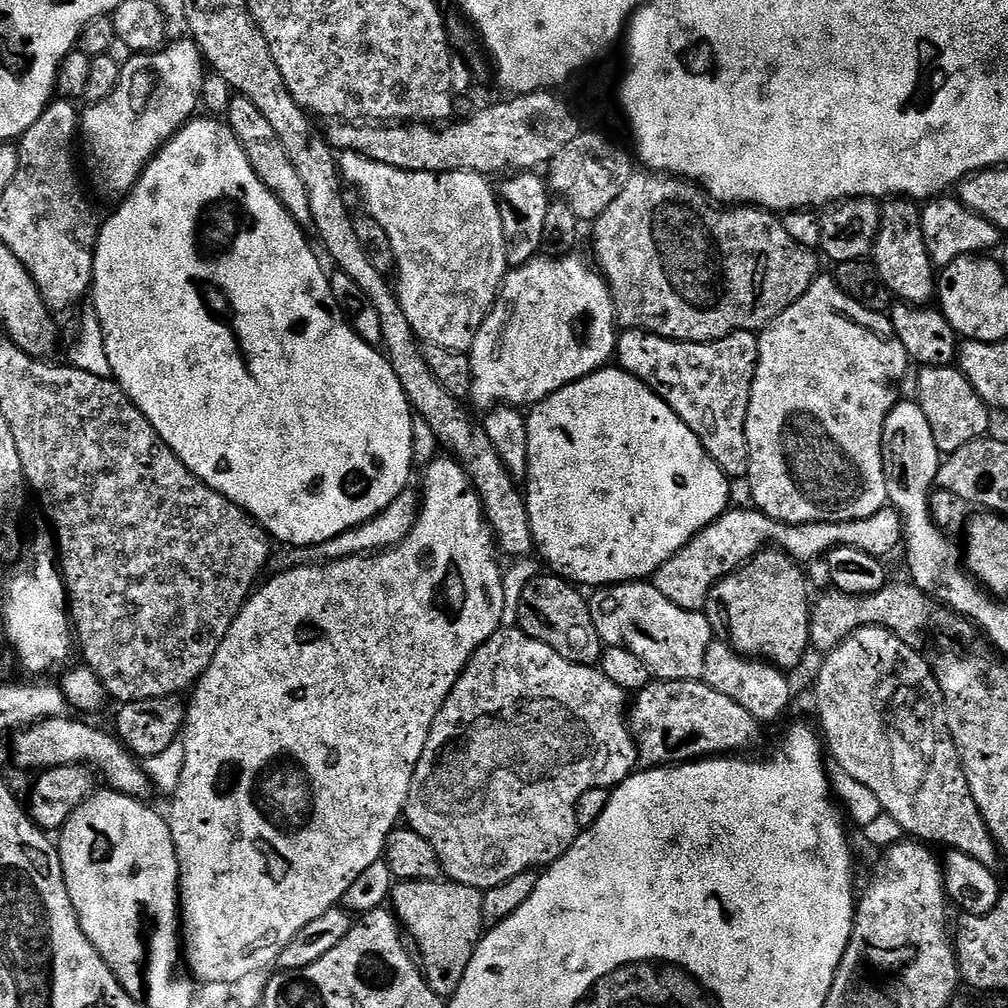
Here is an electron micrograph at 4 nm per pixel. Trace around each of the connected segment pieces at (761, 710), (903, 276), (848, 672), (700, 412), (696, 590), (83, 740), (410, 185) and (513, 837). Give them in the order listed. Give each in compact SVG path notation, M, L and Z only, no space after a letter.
M713 642L706 650L700 679L710 690L718 690L718 694L726 694L726 698L738 702L760 725L768 726L792 704L792 684L784 676L787 675L770 663L738 654L726 642Z
M888 198L880 204L880 229L873 242L871 263L897 301L928 306L938 292L938 272L926 250L920 229L920 208L907 198Z
M860 628L821 659L824 661L816 672L816 716L820 719L819 731L827 755L829 752L836 759L839 771L850 774L854 782L862 782L878 798L886 816L904 834L928 846L945 844L945 849L961 852L982 862L982 866L995 869L1000 858L996 842L970 794L960 756L947 731L938 723L937 713L936 716L932 713L928 684L930 688L933 669L912 647L888 628Z
M629 328L621 331L616 337L614 360L623 371L629 372L643 384L653 388L660 397L694 430L698 442L718 462L718 466L730 478L747 477L748 447L746 446L746 414L750 406L750 390L752 379L756 373L756 359L760 345L757 333L731 332L720 340L712 340L708 344L690 344L682 340L665 340L662 336L642 328Z
M891 506L857 520L823 520L809 524L783 524L756 511L755 507L747 507L729 507L656 571L654 583L662 598L670 598L670 602L674 602L674 606L682 606L682 610L704 612L708 595L715 584L769 546L784 552L794 561L805 562L816 560L819 556L820 559L827 557L834 548L853 548L884 558L887 552L895 548L897 551L902 540L900 521L896 509Z
M49 716L37 720L34 724L21 727L12 740L12 760L20 768L36 768L47 770L63 764L83 764L94 770L101 781L104 780L109 789L133 796L135 800L147 801L154 789L143 767L138 763L119 739L111 731L103 732L92 724L83 724L80 720L68 720L63 716Z
M341 151L338 156L340 175L345 185L353 184L360 191L364 199L363 211L382 226L386 238L390 240L392 247L392 259L394 261L394 293L402 308L402 314L406 314L406 322L414 330L417 341L424 344L442 346L451 352L467 353L472 347L474 338L482 326L482 322L488 316L489 310L496 305L496 298L500 295L500 287L504 285L504 278L510 271L510 265L506 258L506 238L502 238L502 214L500 213L500 201L497 193L490 185L489 177L480 176L477 172L407 172L402 169L395 169L394 166L382 165L380 162L371 161L360 153Z
M509 626L501 627L500 631L494 633L494 635L470 657L467 666L464 667L464 673L461 674L458 678L458 682L454 686L454 690L450 690L450 694L446 698L442 710L438 710L438 714L430 726L430 734L426 738L426 746L422 750L422 758L418 758L418 762L416 763L416 769L414 770L412 781L410 782L410 794L408 795L408 801L402 813L407 827L413 828L418 834L422 834L422 838L426 838L426 842L430 842L430 846L434 848L434 854L440 863L443 875L447 877L451 883L465 884L471 888L479 888L481 890L498 886L498 882L506 882L506 878L514 878L514 874L530 872L539 869L541 866L553 864L558 857L562 854L566 854L566 850L572 848L572 843L575 842L578 835L576 826L576 800L582 798L582 794L586 794L586 790L590 790L591 788L606 788L609 790L615 788L616 785L621 784L626 777L632 775L638 768L636 742L632 738L632 732L628 728L628 721L626 719L626 693L618 686L614 686L614 682L610 682L610 678L606 678L606 674L602 674L599 667L586 664L572 664L566 658L562 658L562 654L558 654L550 646L546 646L542 642L530 638L526 633L520 631L519 627L508 627Z

